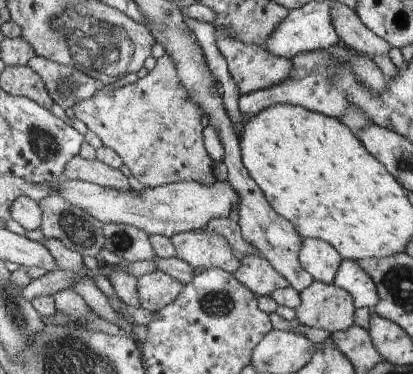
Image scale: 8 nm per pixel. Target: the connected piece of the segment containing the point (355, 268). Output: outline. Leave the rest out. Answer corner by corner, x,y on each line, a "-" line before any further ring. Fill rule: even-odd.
342,259
333,283
350,293
356,309
366,307
374,310
379,301
374,281
356,261

